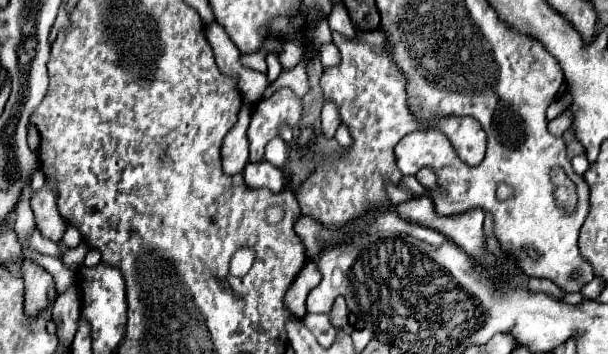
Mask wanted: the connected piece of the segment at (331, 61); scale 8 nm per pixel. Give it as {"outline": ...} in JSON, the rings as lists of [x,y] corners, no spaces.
{"outline":[[[334,43],[322,45],[322,49],[320,49],[320,53],[318,53],[318,59],[320,59],[320,63],[322,63],[324,67],[334,67],[334,65],[340,63],[340,51],[336,49]]]}

